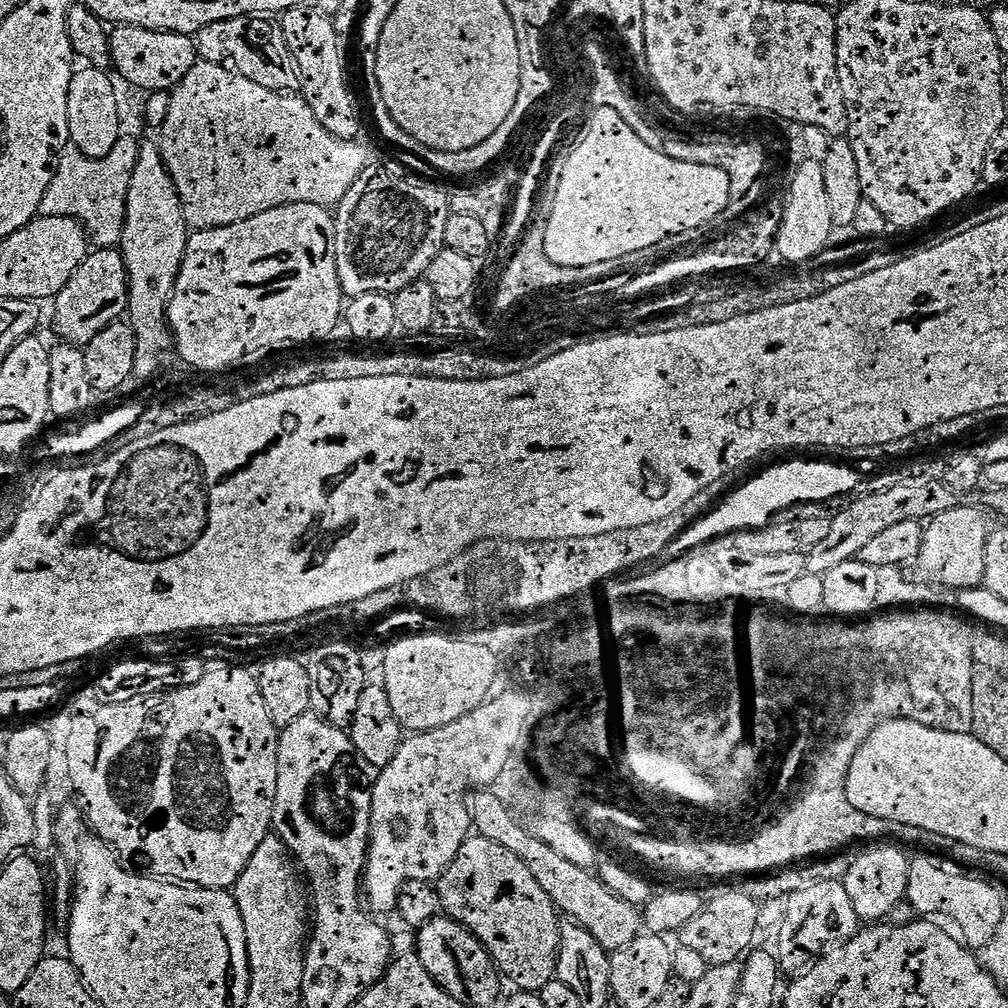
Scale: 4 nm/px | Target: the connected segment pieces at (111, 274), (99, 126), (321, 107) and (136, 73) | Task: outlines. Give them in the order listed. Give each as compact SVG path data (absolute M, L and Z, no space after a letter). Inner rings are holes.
M95 249L55 297L56 326L63 341L87 346L106 326L117 323L127 311L128 270L119 249Z
M84 66L77 71L70 82L70 134L68 140L73 144L75 151L86 154L90 158L106 158L117 151L122 135L120 129L120 100L116 97L117 81L108 77L109 73L103 68Z
M316 6L291 8L282 13L286 46L290 46L290 54L294 54L298 62L301 96L330 134L342 141L357 141L362 132L362 112L348 80L348 48L335 32L336 23Z
M124 24L111 29L110 39L112 63L115 71L120 71L119 79L141 88L144 94L171 92L198 63L196 42L192 36L183 36L177 32L155 32L136 28L133 24Z

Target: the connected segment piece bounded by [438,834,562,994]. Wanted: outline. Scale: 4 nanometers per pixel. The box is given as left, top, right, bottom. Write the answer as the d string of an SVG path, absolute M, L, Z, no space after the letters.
M479 834L469 835L462 850L458 850L454 862L450 862L450 866L441 874L438 893L443 915L469 928L492 956L496 967L507 979L509 976L517 984L515 987L519 991L538 994L542 986L546 986L546 982L556 976L556 956L559 954L562 925L558 909L544 893L542 886L538 886L534 874L530 874L525 864L514 858L506 846L498 846L498 842L490 842Z

